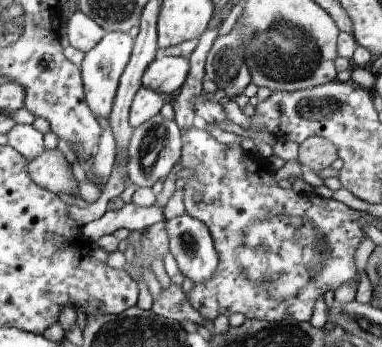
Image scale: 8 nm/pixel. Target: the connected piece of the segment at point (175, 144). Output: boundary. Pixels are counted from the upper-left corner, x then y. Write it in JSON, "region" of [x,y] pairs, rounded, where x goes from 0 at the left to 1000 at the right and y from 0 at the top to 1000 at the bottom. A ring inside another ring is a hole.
{"region":[[[419,329],[351,369],[332,427],[340,524],[361,542],[401,539],[416,516],[437,510],[474,458],[474,389],[476,378],[458,349],[429,343]]]}

